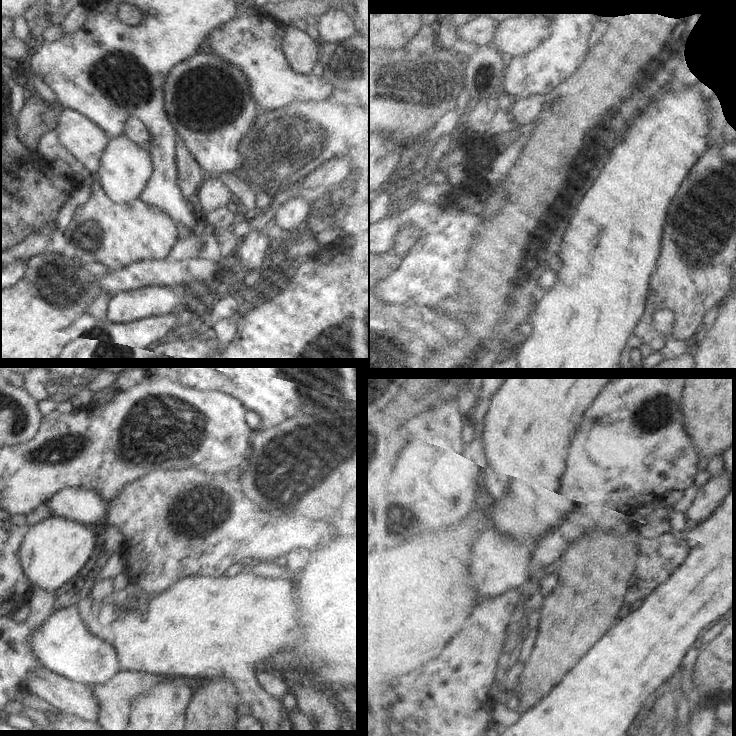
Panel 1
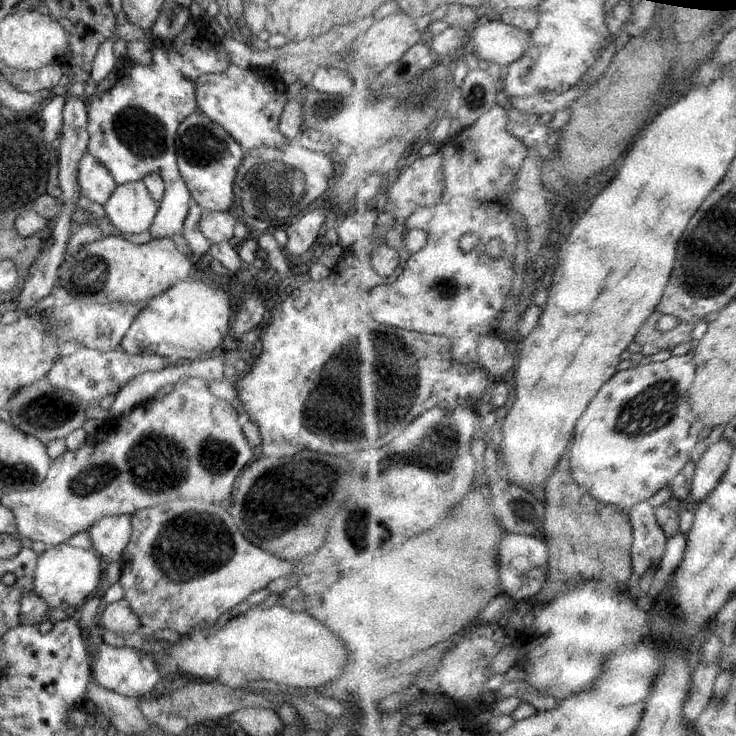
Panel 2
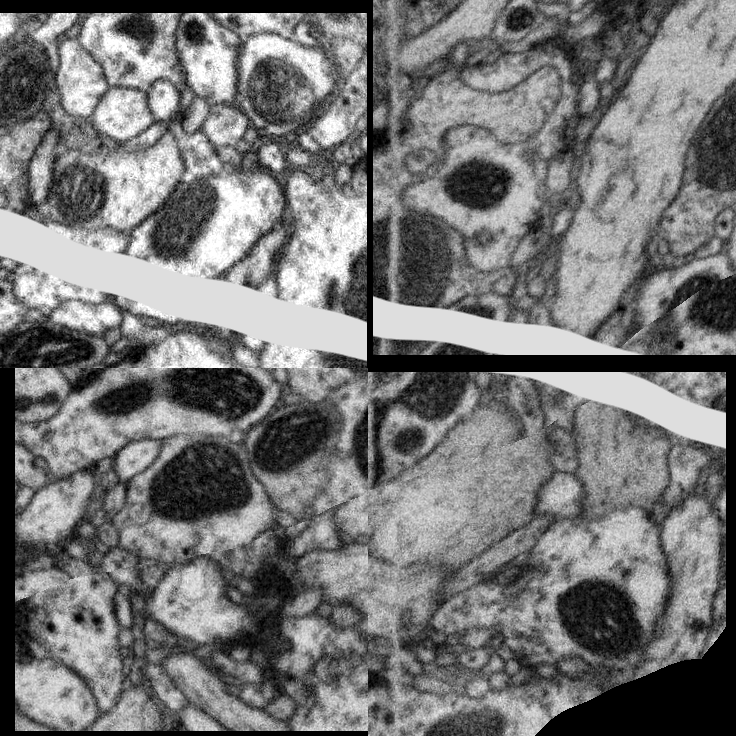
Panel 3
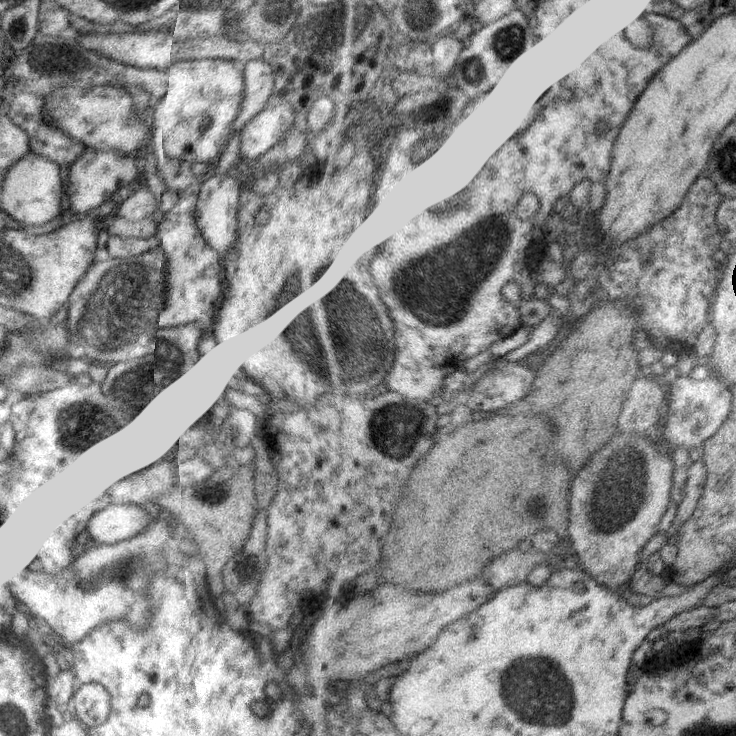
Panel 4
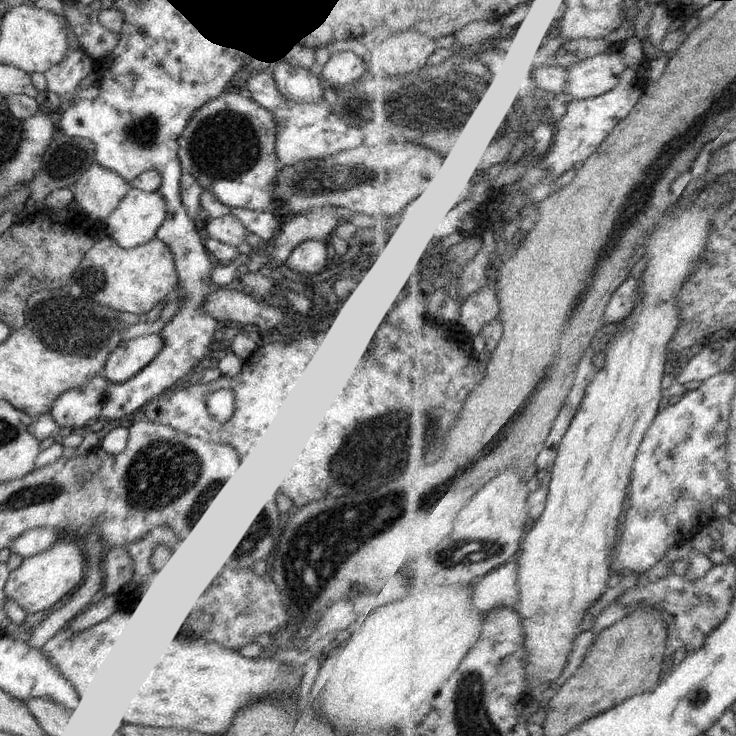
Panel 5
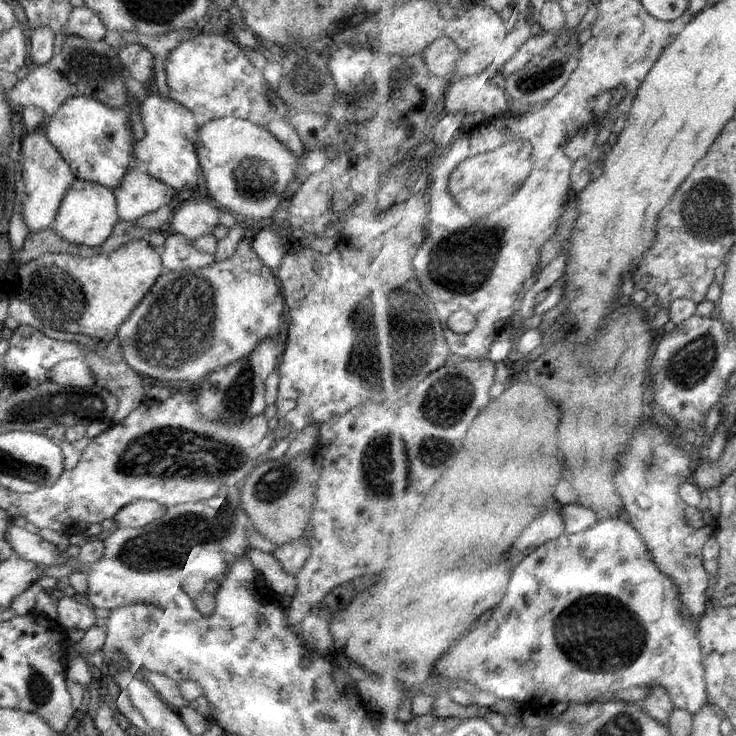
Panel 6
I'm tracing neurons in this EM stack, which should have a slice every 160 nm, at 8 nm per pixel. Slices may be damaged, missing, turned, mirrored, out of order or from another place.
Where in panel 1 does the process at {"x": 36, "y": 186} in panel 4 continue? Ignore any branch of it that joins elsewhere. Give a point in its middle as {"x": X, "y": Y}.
{"x": 124, "y": 168}

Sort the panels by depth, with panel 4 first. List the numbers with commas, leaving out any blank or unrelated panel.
4, 6, 3, 2, 1, 5

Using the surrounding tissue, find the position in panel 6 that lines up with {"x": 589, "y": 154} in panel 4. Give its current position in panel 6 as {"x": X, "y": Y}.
{"x": 613, "y": 115}

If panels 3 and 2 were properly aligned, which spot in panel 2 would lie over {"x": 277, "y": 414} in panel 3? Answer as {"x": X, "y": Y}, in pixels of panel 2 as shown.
{"x": 260, "y": 474}

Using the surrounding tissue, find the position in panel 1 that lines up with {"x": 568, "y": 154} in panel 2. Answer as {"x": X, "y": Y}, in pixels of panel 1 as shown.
{"x": 565, "y": 138}

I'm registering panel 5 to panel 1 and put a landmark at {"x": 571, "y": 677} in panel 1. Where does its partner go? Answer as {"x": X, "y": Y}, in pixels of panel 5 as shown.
{"x": 617, "y": 706}

